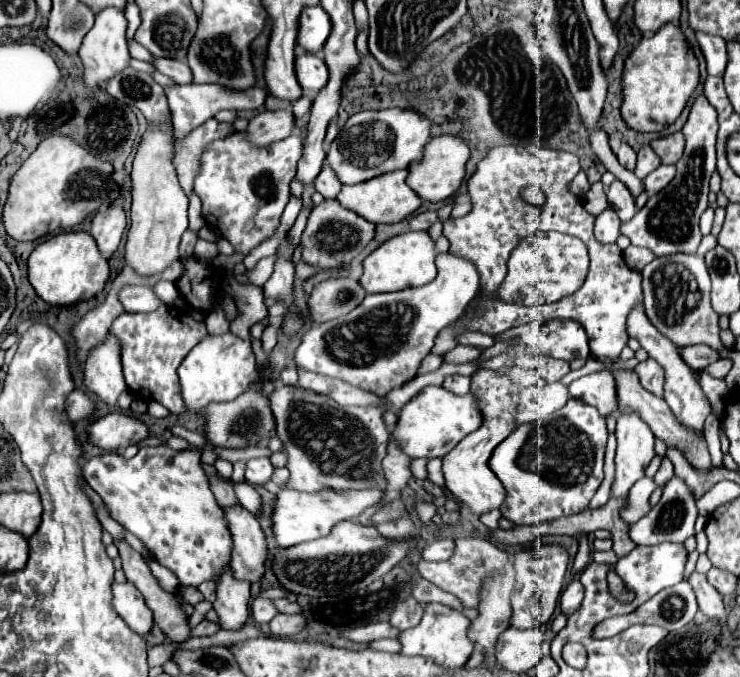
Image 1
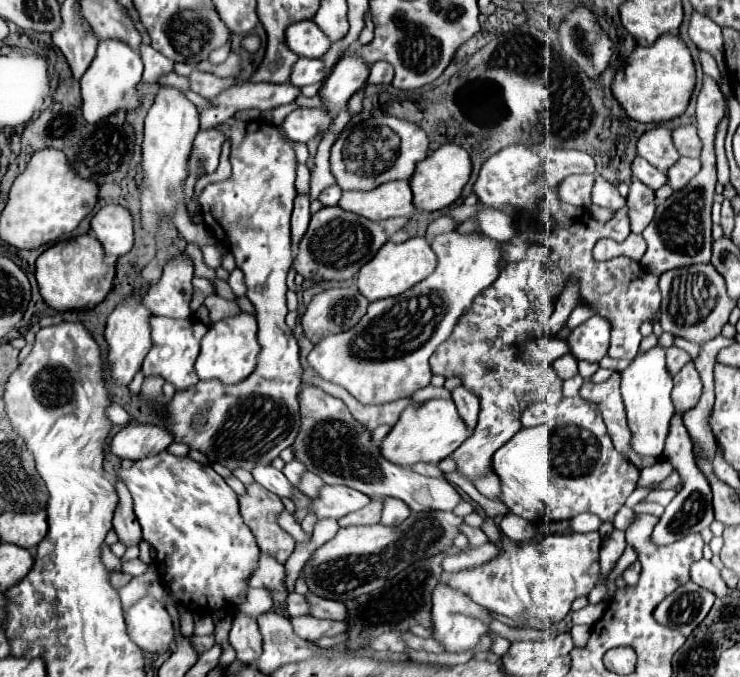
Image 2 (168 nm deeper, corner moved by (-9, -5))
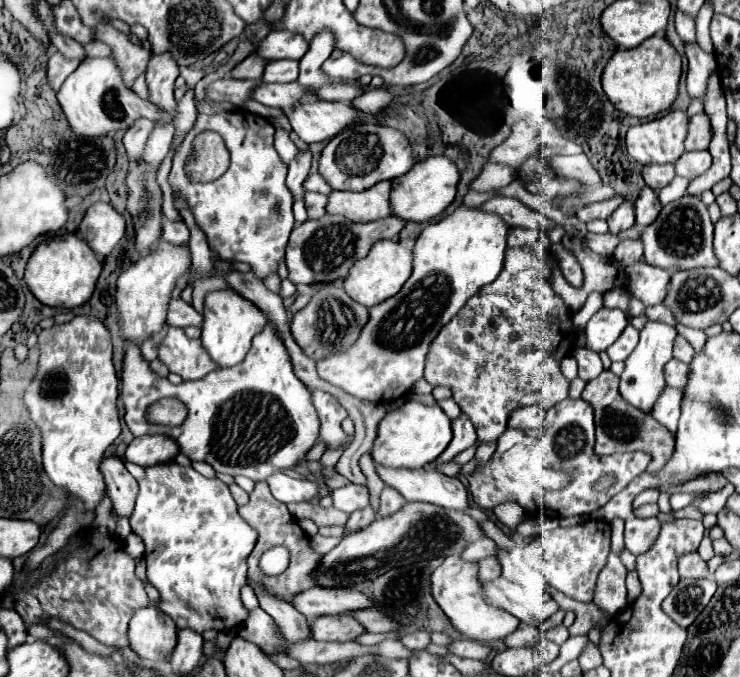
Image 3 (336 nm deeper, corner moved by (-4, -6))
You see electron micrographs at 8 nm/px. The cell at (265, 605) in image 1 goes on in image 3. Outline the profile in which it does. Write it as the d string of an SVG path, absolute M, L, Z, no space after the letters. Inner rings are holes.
M314 586L298 594L292 602L304 616L326 616L326 614L348 614L364 608L372 608L374 600L356 588L322 588Z

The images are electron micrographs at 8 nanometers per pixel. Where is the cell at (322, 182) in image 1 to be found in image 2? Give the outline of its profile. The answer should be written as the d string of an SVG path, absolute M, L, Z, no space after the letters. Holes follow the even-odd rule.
M337 183L335 185L331 185L331 187L327 187L321 195L319 195L319 201L325 205L325 207L331 207L331 205L337 205L339 203L339 199L341 199L341 187L337 187Z

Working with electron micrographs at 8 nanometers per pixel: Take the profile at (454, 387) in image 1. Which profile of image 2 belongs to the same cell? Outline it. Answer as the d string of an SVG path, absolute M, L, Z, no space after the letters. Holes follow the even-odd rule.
M459 385L451 391L451 399L455 401L457 411L465 419L465 423L469 427L473 427L477 423L477 415L479 415L479 399L471 391L467 391L463 385Z

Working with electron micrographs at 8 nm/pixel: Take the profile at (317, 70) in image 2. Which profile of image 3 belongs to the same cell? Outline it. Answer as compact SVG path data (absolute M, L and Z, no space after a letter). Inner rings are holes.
M270 60L264 66L264 82L294 82L298 76L298 60Z

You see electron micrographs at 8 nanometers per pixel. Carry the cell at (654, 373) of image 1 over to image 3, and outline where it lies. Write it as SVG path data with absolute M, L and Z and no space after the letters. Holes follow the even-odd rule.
M678 336L678 338L674 340L674 358L678 358L678 360L682 360L682 362L688 364L688 360L692 360L692 356L694 356L692 344L690 344L686 338Z

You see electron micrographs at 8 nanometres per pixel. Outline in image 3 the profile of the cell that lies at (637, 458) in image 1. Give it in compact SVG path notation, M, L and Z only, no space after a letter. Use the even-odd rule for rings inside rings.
M648 320L644 324L644 328L640 330L640 342L636 350L628 356L626 368L620 376L620 394L624 396L624 400L628 400L628 404L644 412L652 412L652 404L656 402L656 396L660 396L660 392L666 386L664 364L672 358L674 338L676 338L676 328L670 324L664 324L658 320Z

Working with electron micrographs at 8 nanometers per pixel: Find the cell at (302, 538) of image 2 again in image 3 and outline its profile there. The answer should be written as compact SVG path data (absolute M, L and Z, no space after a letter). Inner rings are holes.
M316 534L310 537L310 546L312 546L312 548L319 554L324 555L336 547L340 543L341 539L341 537L325 537Z

